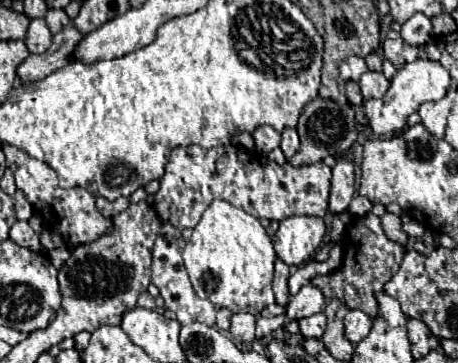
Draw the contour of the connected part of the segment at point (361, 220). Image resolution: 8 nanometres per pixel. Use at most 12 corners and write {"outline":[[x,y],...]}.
{"outline":[[379,217],[343,235],[341,269],[311,283],[327,299],[377,315],[375,291],[399,271],[405,247]]}

